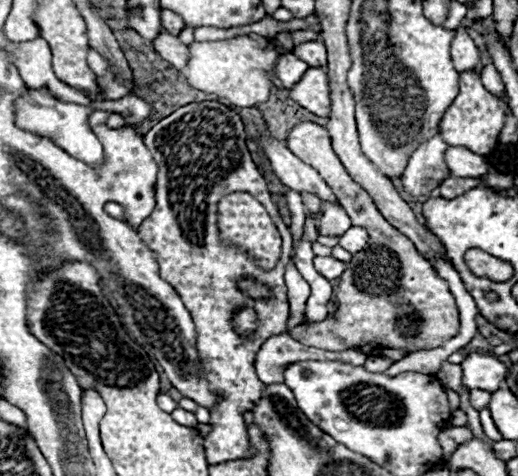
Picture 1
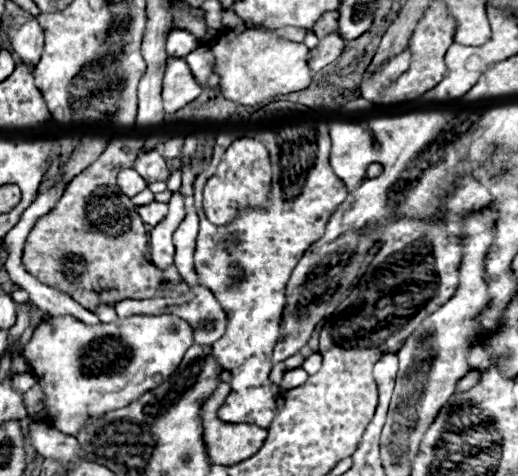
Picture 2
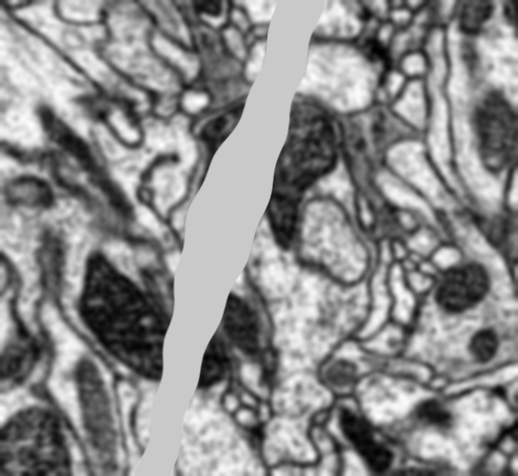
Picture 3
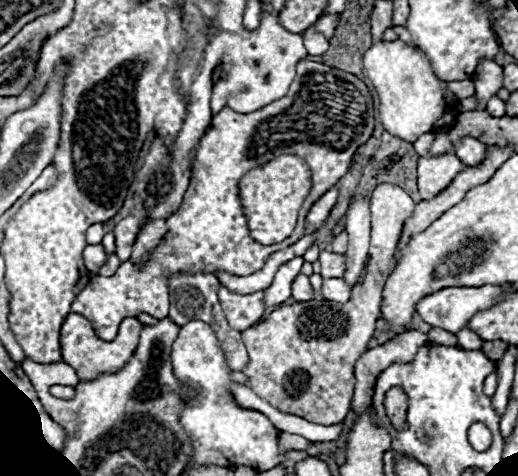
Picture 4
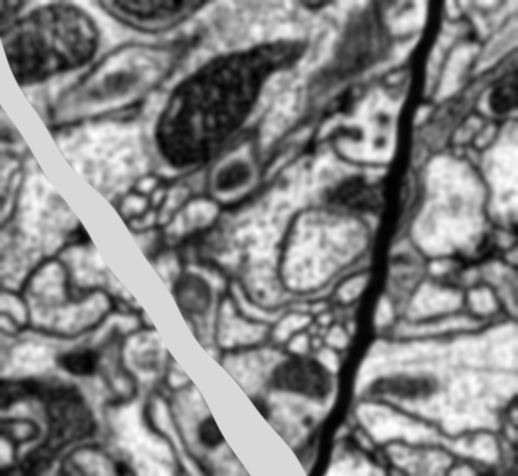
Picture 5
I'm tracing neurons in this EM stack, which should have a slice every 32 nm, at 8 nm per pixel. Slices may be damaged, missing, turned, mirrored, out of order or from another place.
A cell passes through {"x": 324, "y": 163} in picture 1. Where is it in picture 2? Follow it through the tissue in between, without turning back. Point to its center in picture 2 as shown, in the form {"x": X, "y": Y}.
{"x": 92, "y": 246}

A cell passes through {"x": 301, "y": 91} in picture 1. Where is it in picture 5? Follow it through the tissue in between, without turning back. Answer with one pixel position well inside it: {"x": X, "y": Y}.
{"x": 429, "y": 302}

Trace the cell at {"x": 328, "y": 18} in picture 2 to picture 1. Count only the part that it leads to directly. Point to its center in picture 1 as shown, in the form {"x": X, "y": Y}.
{"x": 173, "y": 24}

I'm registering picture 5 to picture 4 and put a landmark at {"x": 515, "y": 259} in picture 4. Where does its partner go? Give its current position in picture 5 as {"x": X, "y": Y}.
{"x": 453, "y": 415}

